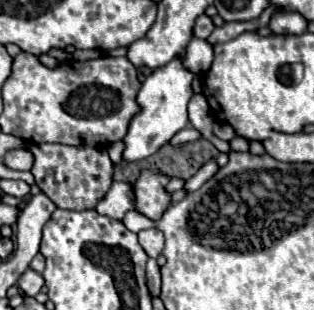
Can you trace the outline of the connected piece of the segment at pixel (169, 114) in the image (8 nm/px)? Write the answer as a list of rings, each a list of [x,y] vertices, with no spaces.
[[[175,57],[165,67],[153,69],[153,73],[145,79],[145,83],[139,89],[137,103],[141,109],[131,119],[129,133],[123,139],[125,141],[123,159],[127,159],[127,161],[145,159],[145,157],[153,155],[161,145],[165,145],[175,133],[185,129],[185,125],[189,123],[187,103],[193,95],[193,89],[191,89],[193,79],[195,79],[195,73],[183,65],[183,57]]]

